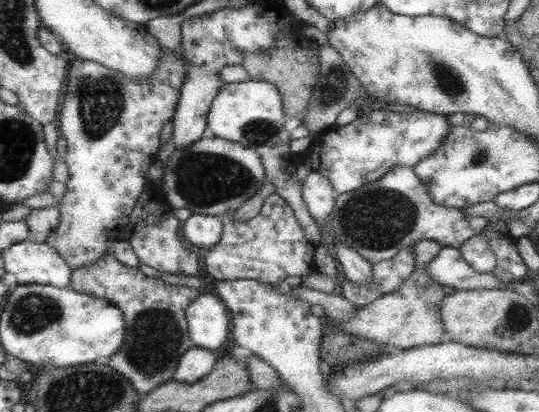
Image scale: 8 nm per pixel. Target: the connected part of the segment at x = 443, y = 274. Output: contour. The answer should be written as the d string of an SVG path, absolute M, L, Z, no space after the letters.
M445 247L439 255L425 265L429 279L441 287L451 287L455 291L479 291L479 289L507 289L509 283L501 283L491 273L477 273L461 257L459 249Z

